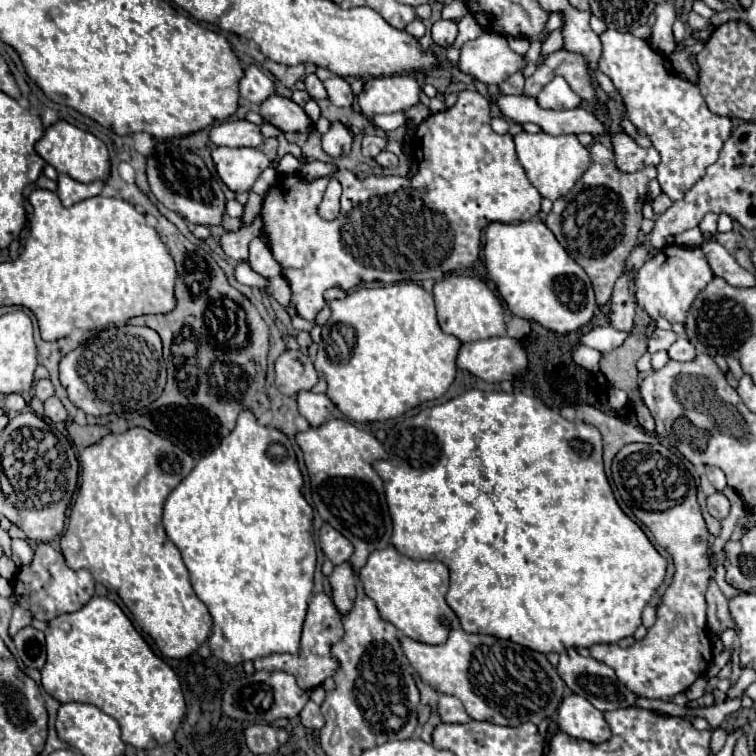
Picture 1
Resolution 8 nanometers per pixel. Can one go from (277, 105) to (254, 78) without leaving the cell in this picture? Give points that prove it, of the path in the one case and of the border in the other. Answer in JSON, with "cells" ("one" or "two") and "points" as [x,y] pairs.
{"cells":"two","points":[[255,107],[257,105],[260,105],[264,100],[266,100],[266,98],[272,97],[272,94],[275,94],[277,91]]}

